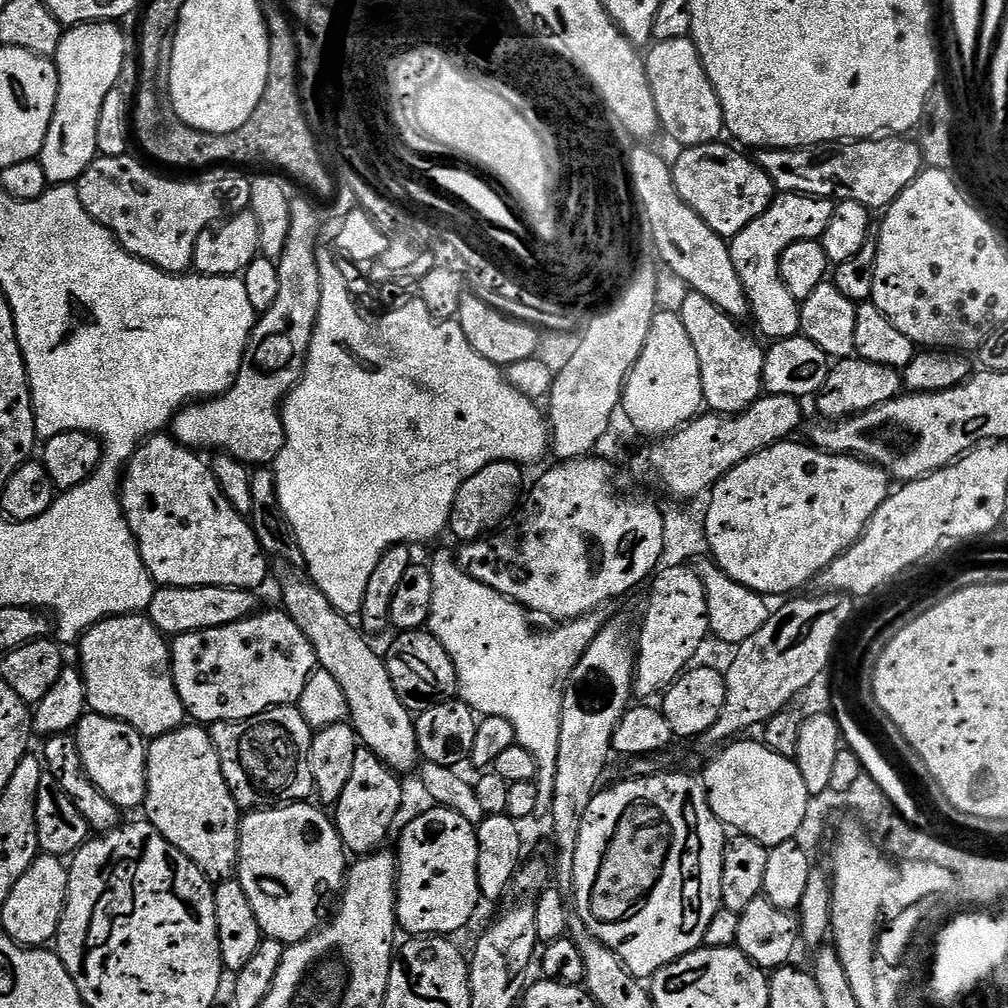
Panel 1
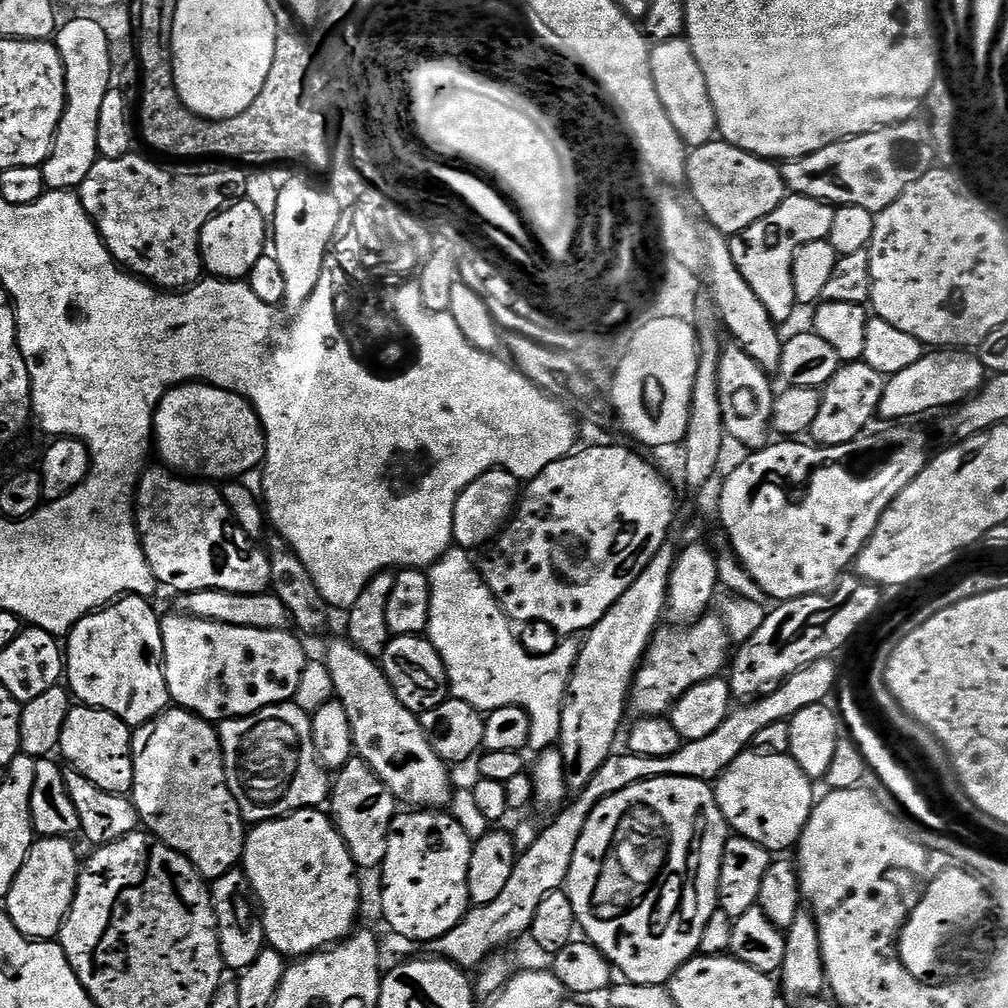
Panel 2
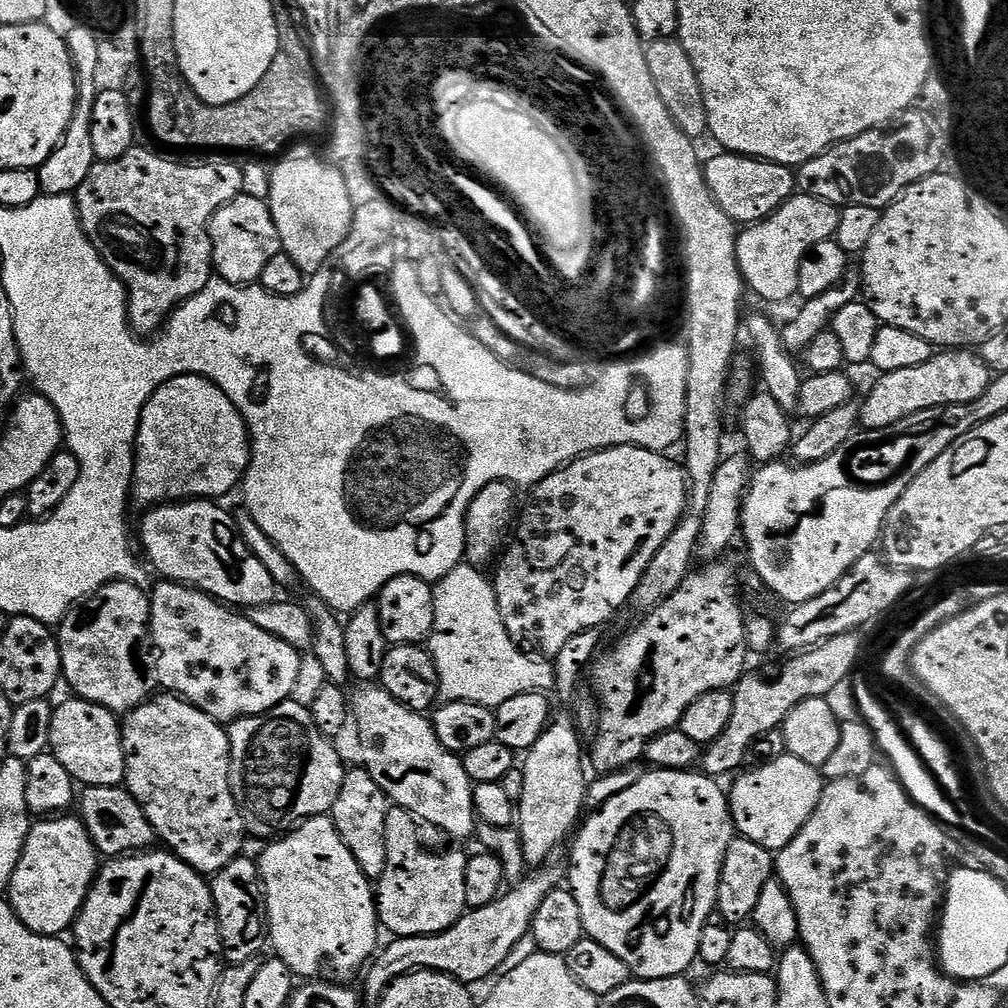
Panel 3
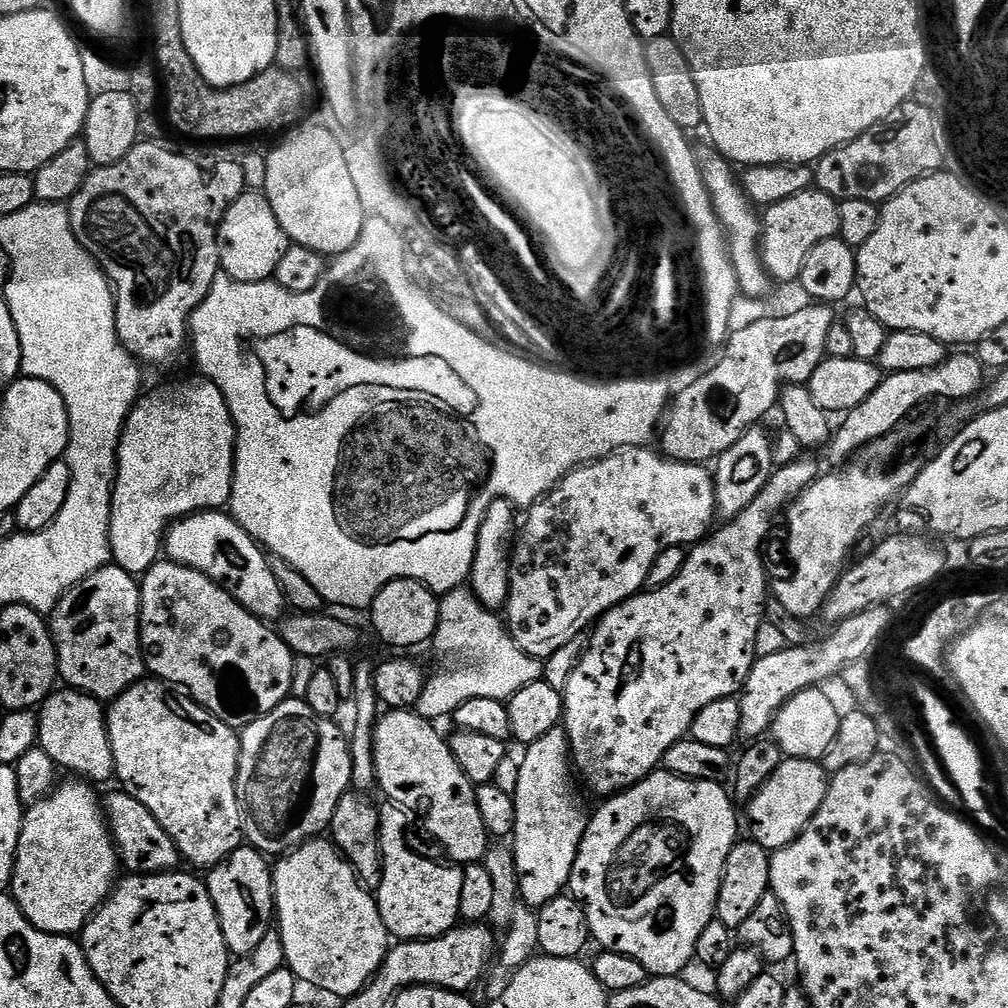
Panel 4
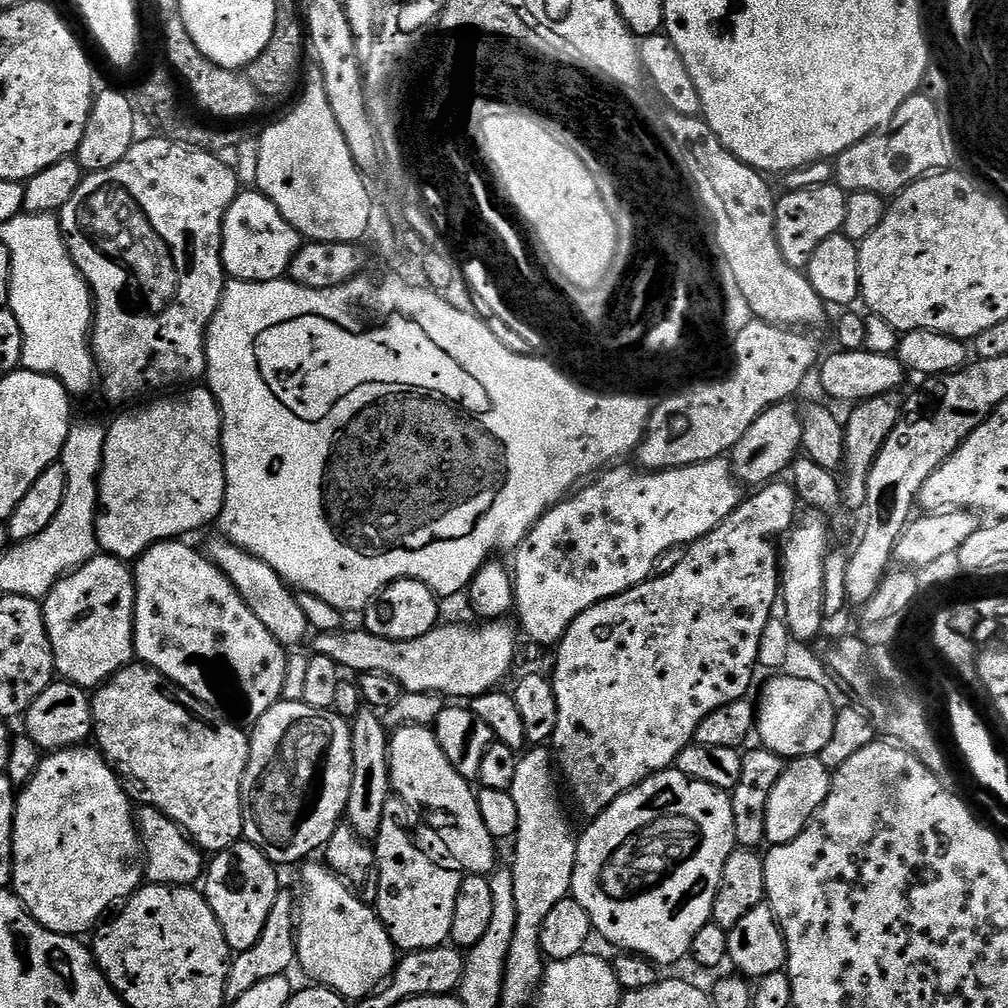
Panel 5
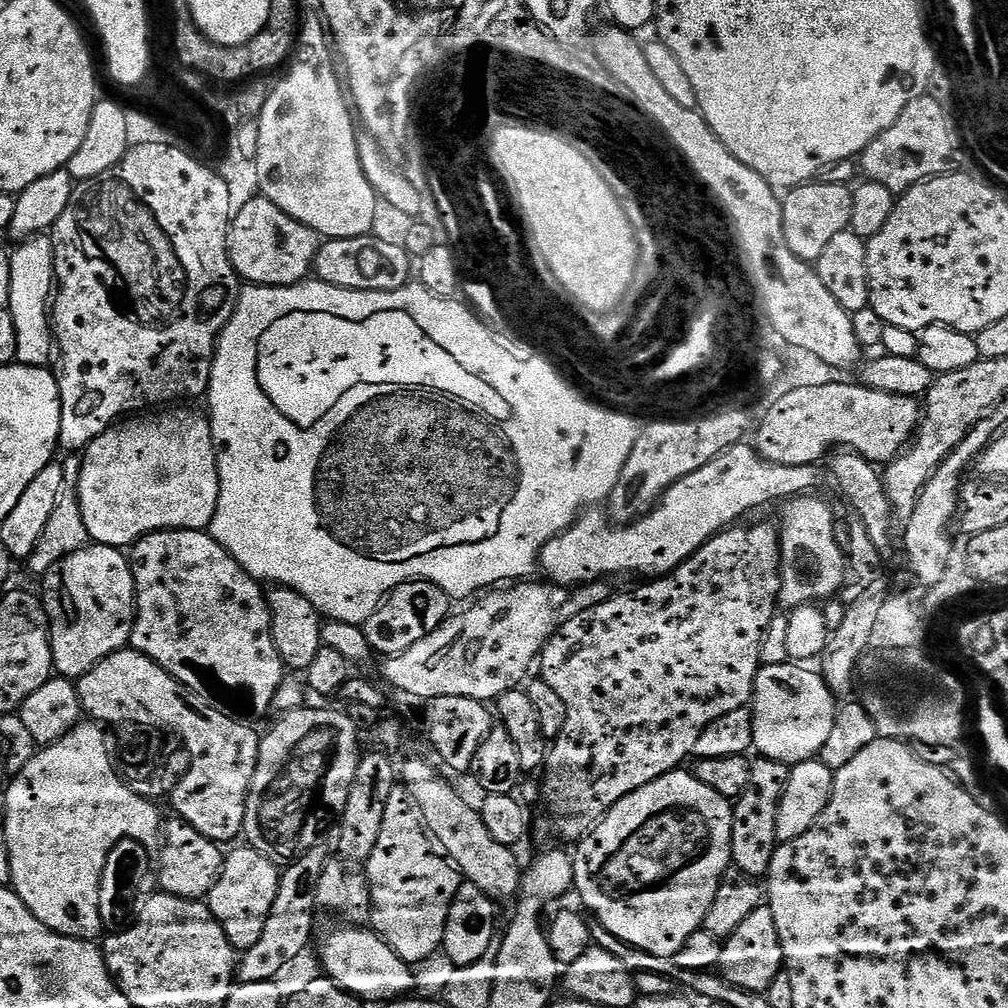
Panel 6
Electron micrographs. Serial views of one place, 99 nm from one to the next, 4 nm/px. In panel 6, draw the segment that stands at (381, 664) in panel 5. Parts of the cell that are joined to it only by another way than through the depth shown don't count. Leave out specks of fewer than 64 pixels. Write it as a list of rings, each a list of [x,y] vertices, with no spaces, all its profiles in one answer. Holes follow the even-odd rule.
[[[604,580],[578,584],[575,588],[562,588],[551,582],[528,583],[532,582],[516,582],[489,591],[480,598],[485,600],[477,599],[477,604],[466,609],[461,616],[449,615],[440,628],[422,638],[422,642],[414,642],[414,646],[400,656],[387,657],[383,661],[385,678],[396,688],[412,696],[421,696],[424,702],[435,696],[495,701],[503,692],[517,687],[531,668],[533,671],[548,639],[562,625],[570,622],[570,618],[578,618],[578,614],[611,600],[614,595],[614,589],[608,585],[611,583]]]

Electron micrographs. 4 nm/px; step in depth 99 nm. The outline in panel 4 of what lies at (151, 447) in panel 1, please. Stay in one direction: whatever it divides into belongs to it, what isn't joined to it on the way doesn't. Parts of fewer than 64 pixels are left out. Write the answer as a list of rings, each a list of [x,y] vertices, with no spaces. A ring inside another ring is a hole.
[[[227,511],[196,512],[176,521],[164,537],[162,552],[176,564],[205,572],[259,620],[279,621],[285,615],[286,601],[278,586],[278,578],[274,578],[274,570],[270,570],[265,549]]]

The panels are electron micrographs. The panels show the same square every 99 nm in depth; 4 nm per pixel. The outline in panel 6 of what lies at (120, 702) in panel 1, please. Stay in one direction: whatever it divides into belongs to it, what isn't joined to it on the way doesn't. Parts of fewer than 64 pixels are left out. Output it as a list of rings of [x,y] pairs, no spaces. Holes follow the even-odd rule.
[[[95,542],[89,543],[87,546],[79,548],[77,552],[71,552],[69,556],[62,557],[43,577],[43,580],[44,592],[42,591],[42,599],[44,601],[44,609],[48,612],[48,627],[52,633],[52,667],[61,677],[79,678],[84,676],[94,666],[98,666],[98,662],[102,662],[102,658],[129,647],[132,639],[132,628],[136,625],[136,573],[129,557],[121,549],[111,548],[105,544]]]

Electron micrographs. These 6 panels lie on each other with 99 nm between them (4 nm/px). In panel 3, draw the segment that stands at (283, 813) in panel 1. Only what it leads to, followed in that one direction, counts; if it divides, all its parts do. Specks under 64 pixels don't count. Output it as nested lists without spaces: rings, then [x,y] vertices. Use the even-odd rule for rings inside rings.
[[[331,815],[310,818],[269,844],[272,845],[258,856],[258,863],[268,907],[268,938],[270,948],[276,951],[275,959],[286,962],[293,977],[308,982],[322,979],[347,985],[356,975],[357,979],[378,951],[382,925],[373,881],[354,862],[354,854],[342,842]]]

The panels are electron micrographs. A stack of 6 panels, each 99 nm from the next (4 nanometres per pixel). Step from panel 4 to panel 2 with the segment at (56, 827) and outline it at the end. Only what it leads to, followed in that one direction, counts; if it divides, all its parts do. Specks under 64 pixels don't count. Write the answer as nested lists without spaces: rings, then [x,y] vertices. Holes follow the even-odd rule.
[[[46,836],[33,843],[30,854],[14,878],[8,897],[3,900],[3,911],[8,913],[10,922],[30,940],[56,940],[60,927],[68,916],[74,902],[78,878],[82,867],[82,856],[76,853],[73,841],[66,836]]]

